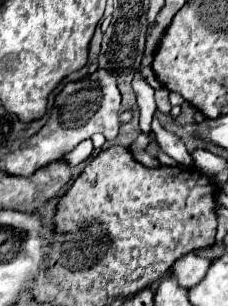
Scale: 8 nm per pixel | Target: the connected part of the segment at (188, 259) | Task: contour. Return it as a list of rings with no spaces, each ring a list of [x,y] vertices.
[[[189,252],[189,254],[181,256],[173,264],[173,276],[179,280],[181,286],[193,288],[193,286],[197,286],[205,278],[209,266],[211,266],[211,260],[209,258],[197,256],[195,252]]]

